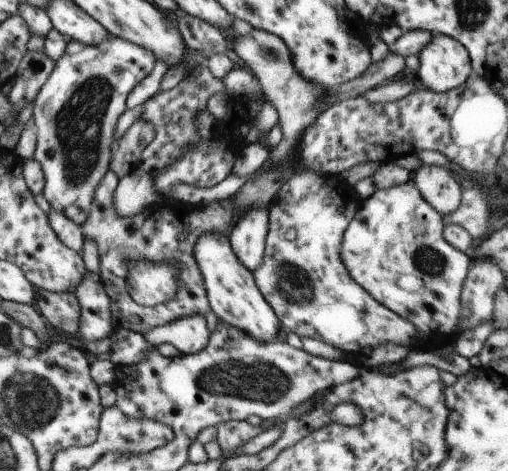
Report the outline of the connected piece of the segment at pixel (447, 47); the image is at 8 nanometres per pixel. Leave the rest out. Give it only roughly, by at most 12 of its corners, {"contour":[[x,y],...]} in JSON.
{"contour":[[433,34],[418,82],[447,92],[473,74],[468,49]]}

